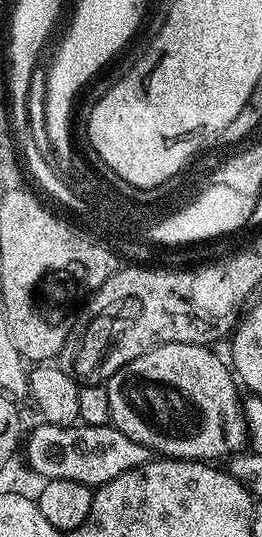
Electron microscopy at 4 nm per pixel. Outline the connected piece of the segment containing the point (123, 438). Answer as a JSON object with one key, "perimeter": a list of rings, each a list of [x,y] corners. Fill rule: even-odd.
{"perimeter":[[[39,422],[39,427],[29,432],[24,443],[24,459],[38,474],[51,479],[67,479],[87,483],[91,489],[128,473],[143,461],[151,458],[149,447],[143,447],[132,437],[128,437],[114,425],[91,427],[71,425],[58,427],[54,423]],[[34,431],[34,432],[33,432]],[[26,451],[26,453],[25,453]]]}

